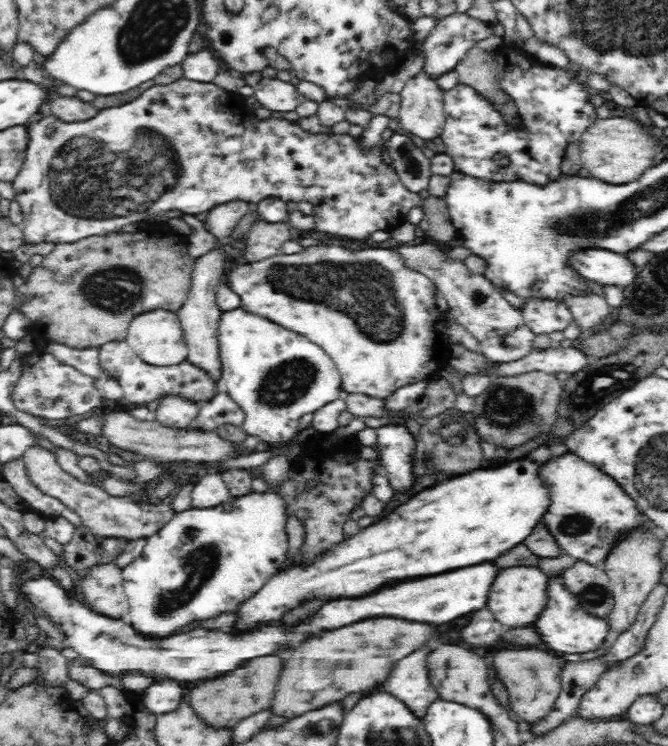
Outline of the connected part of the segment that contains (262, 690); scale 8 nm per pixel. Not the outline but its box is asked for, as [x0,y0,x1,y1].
[190,654,282,728]

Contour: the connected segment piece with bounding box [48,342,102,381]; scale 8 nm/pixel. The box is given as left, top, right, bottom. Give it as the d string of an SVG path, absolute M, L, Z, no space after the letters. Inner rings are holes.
M56 342L48 346L48 353L52 354L60 363L78 369L84 375L91 376L93 380L99 380L102 376L98 366L98 349L71 348Z

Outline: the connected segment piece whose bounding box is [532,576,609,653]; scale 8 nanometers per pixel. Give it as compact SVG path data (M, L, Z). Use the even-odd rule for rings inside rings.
M550 576L548 584L546 584L546 606L544 610L538 614L536 622L532 624L532 628L536 630L536 634L540 636L540 640L548 644L554 650L568 653L583 653L589 650L598 650L600 644L604 644L604 640L609 631L607 620L591 615L580 607L576 595L566 587L562 576Z

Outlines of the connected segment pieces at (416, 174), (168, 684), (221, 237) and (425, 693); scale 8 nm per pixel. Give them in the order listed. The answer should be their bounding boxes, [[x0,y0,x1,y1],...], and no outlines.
[[385,132,433,193],[142,680,182,714],[206,199,251,245],[384,644,438,716]]

